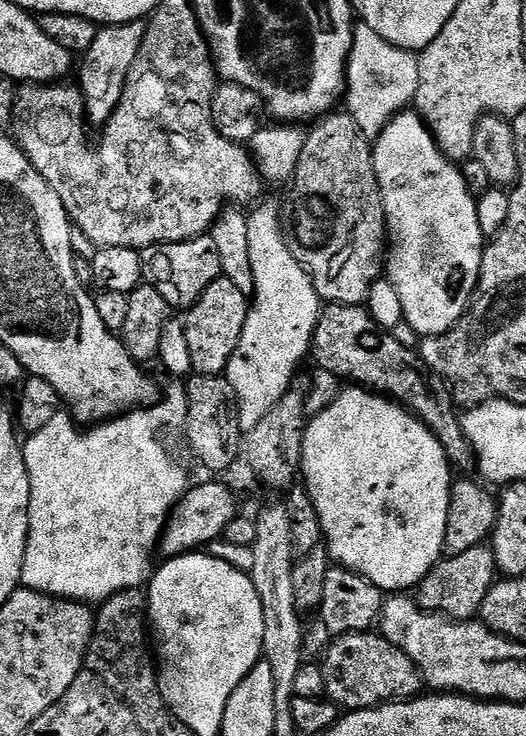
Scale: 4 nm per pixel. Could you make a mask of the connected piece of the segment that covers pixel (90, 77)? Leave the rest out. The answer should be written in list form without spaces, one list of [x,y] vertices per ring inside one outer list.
[[[131,20],[125,24],[106,24],[100,28],[98,38],[94,38],[90,50],[82,53],[81,62],[78,64],[78,72],[80,68],[80,80],[78,79],[78,87],[84,94],[84,114],[89,125],[92,124],[97,130],[103,129],[105,125],[111,121],[112,115],[116,107],[122,102],[122,94],[126,90],[126,82],[130,70],[134,66],[134,58],[138,58],[138,50],[142,50],[142,42],[148,33],[148,26],[144,20]]]

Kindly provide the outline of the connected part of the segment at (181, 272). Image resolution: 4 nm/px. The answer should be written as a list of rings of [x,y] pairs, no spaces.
[[[211,235],[195,236],[193,240],[183,240],[177,244],[155,244],[140,252],[144,271],[143,283],[154,286],[162,298],[166,298],[169,309],[187,310],[193,308],[202,298],[206,286],[221,275],[218,249]]]

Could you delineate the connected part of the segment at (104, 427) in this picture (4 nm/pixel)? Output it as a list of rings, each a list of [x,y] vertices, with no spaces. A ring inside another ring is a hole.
[[[180,394],[177,400],[172,396],[166,397],[164,401],[162,400],[148,407],[137,407],[133,411],[97,423],[95,426],[85,427],[83,430],[78,427],[76,421],[72,419],[67,411],[61,410],[57,412],[54,418],[50,418],[48,425],[42,426],[42,430],[31,433],[23,441],[22,451],[26,462],[26,474],[30,478],[28,541],[26,542],[26,554],[24,555],[22,574],[20,575],[20,582],[23,587],[41,592],[47,596],[55,596],[58,600],[74,600],[92,606],[97,602],[108,600],[114,594],[118,594],[127,588],[139,588],[149,579],[154,568],[152,552],[154,556],[160,543],[160,535],[164,532],[164,523],[168,521],[168,514],[176,507],[176,503],[183,498],[184,493],[190,487],[190,481],[188,481],[187,474],[184,473],[183,466],[172,457],[171,450],[164,445],[163,440],[164,427],[176,428],[179,424],[181,427],[187,421],[188,397]]]

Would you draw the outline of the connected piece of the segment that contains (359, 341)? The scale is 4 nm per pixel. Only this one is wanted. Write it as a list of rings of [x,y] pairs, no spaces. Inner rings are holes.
[[[328,304],[323,309],[316,323],[316,329],[312,335],[312,346],[310,349],[311,359],[316,359],[315,367],[319,370],[330,370],[330,374],[337,376],[340,381],[347,382],[352,386],[369,389],[379,395],[395,400],[401,407],[408,409],[413,416],[418,417],[426,427],[431,428],[435,436],[440,439],[444,452],[448,456],[448,463],[453,469],[468,474],[476,468],[476,455],[470,446],[470,442],[464,433],[464,425],[457,409],[452,403],[451,395],[446,387],[445,381],[434,378],[434,373],[415,347],[407,348],[398,337],[394,336],[389,329],[383,328],[374,320],[368,312],[367,307],[359,304]]]

